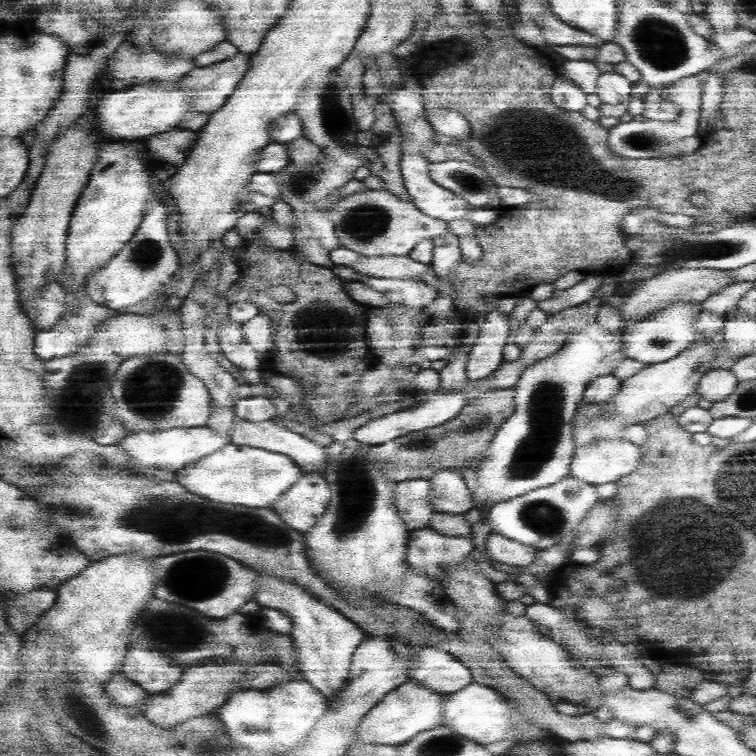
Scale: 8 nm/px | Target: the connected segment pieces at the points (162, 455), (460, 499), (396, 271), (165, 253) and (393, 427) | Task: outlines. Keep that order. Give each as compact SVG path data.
M207 424L194 428L172 428L166 432L140 432L140 436L128 436L124 440L124 446L130 450L130 454L150 466L160 468L180 468L190 464L196 459L202 458L212 452L232 444L231 436L226 431L212 429Z
M453 470L437 471L427 481L428 502L434 512L460 515L475 506L462 473Z
M362 255L354 264L350 264L350 268L374 278L418 278L418 274L428 272L424 263L410 255Z
M154 198L148 199L145 202L146 212L130 243L102 270L88 276L84 291L96 304L116 311L136 304L138 300L150 296L158 288L168 286L170 277L180 266L179 255L175 250L175 244L170 244L170 232L168 232L168 214L171 211L162 204L162 202L156 202Z
M456 392L456 394L436 394L430 402L422 404L422 406L415 406L414 408L408 408L407 410L394 410L391 414L384 414L384 418L378 418L378 420L372 420L368 422L366 426L358 428L356 430L356 436L353 436L353 444L356 445L379 445L385 442L390 442L399 436L406 436L410 432L418 432L418 430L424 430L425 428L432 428L438 426L442 422L446 422L451 418L454 418L458 412L460 413L464 406L464 394L462 392Z

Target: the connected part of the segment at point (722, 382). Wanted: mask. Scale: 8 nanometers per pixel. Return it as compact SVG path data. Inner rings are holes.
M714 369L702 376L696 392L709 403L721 401L736 390L738 383L731 369Z

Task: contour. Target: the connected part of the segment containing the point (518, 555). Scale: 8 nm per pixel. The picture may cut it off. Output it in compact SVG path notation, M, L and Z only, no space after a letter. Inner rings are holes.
M496 532L488 540L488 548L490 548L490 555L494 559L506 564L526 566L535 559L536 549L532 546L518 540L504 538L504 535L500 536L500 533L496 534Z

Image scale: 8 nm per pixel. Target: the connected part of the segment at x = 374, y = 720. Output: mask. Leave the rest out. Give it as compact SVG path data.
M406 681L387 692L374 706L370 707L355 730L356 738L364 743L399 745L410 740L419 732L442 725L441 700L444 694L430 692L422 686Z

